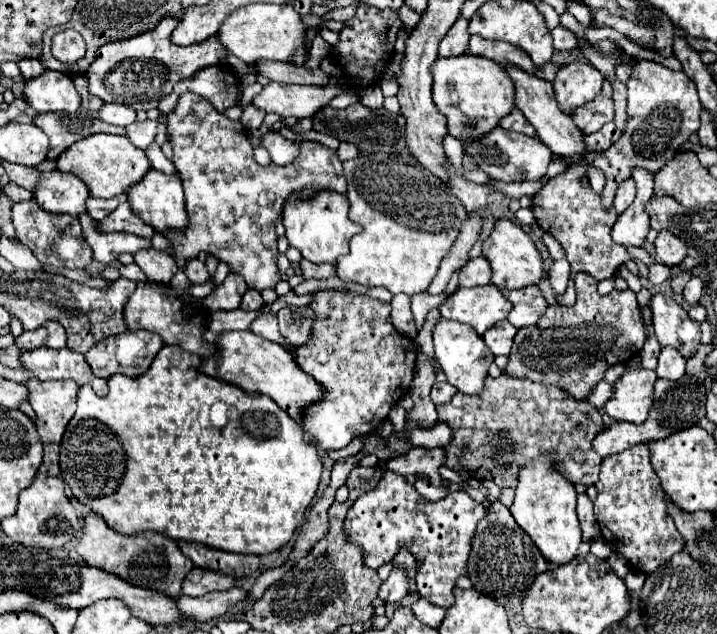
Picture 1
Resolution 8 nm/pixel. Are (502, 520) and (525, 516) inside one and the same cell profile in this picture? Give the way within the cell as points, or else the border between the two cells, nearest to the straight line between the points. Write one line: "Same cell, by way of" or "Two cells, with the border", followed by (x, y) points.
Two cells, with the border (509, 508), (518, 526), (530, 536), (532, 542), (538, 547), (542, 556), (552, 567)

